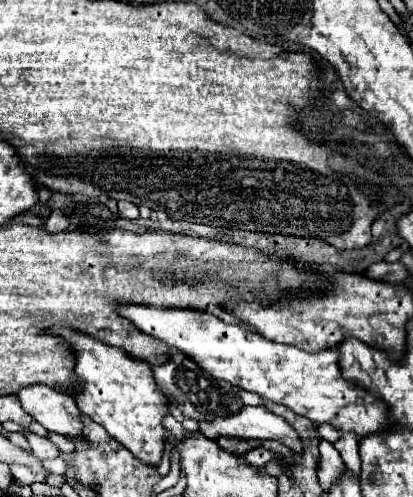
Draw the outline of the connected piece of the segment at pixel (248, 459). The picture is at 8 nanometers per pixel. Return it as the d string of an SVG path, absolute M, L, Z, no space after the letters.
M258 447L245 454L241 454L240 458L247 464L256 467L263 467L268 461L273 459L276 454L265 448Z

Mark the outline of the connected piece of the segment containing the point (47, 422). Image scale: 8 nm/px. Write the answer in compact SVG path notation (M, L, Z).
M34 384L18 392L22 408L32 414L44 428L66 438L84 438L82 436L82 412L76 406L76 400L68 392L54 390L44 384Z

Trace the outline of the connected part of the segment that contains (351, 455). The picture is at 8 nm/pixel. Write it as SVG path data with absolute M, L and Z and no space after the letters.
M342 434L342 438L334 444L340 452L346 468L358 478L360 476L360 454L358 454L358 436L356 434Z

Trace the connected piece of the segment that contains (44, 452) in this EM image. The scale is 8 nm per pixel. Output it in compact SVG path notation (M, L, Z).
M26 432L26 438L32 446L32 454L40 460L46 460L46 458L56 458L60 456L60 450L56 444L52 444L48 438L42 438L42 436L36 436L32 432Z

